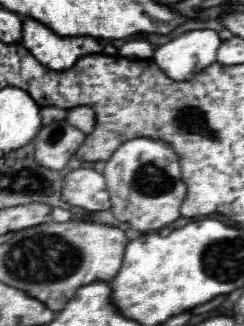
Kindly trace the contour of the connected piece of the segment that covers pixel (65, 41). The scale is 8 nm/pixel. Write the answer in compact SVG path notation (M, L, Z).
M24 17L22 21L22 45L44 67L54 71L66 71L84 55L102 53L102 45L94 37L60 37L32 17Z

